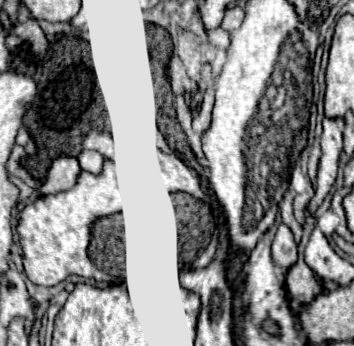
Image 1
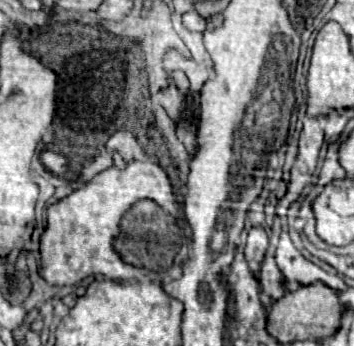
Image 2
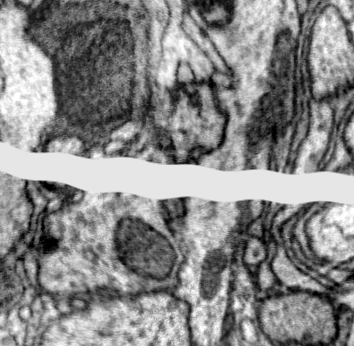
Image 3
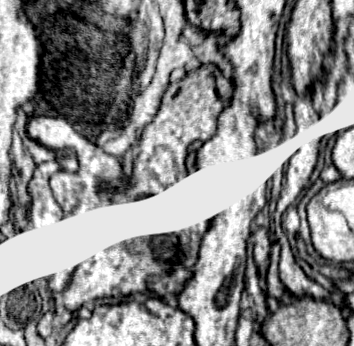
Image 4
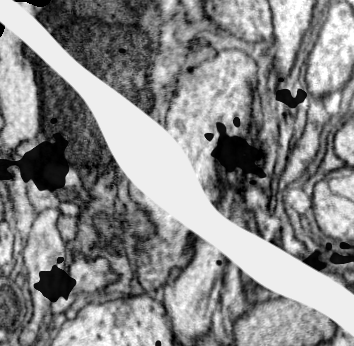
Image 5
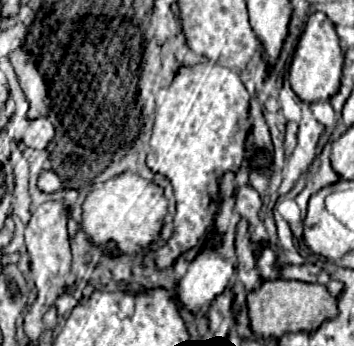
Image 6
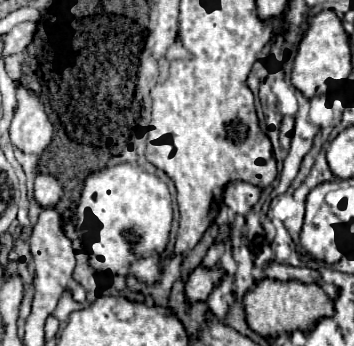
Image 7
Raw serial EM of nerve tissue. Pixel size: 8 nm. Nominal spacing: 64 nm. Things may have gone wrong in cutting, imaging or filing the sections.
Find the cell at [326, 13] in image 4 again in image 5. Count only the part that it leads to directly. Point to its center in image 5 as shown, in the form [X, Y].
[332, 61]

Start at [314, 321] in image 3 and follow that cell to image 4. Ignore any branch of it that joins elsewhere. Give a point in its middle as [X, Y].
[309, 326]

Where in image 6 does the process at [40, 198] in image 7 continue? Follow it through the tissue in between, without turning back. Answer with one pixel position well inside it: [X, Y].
[48, 183]

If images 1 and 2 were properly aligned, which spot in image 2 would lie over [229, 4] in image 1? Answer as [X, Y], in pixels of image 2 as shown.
[208, 8]

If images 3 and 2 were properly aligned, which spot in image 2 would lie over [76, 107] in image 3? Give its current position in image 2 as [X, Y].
[70, 119]

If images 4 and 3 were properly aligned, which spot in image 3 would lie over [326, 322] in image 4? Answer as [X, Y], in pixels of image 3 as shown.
[314, 311]

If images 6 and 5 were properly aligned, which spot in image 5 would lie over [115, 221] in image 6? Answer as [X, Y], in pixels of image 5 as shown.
[107, 243]

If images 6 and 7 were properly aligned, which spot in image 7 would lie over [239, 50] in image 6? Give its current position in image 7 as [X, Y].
[241, 48]

